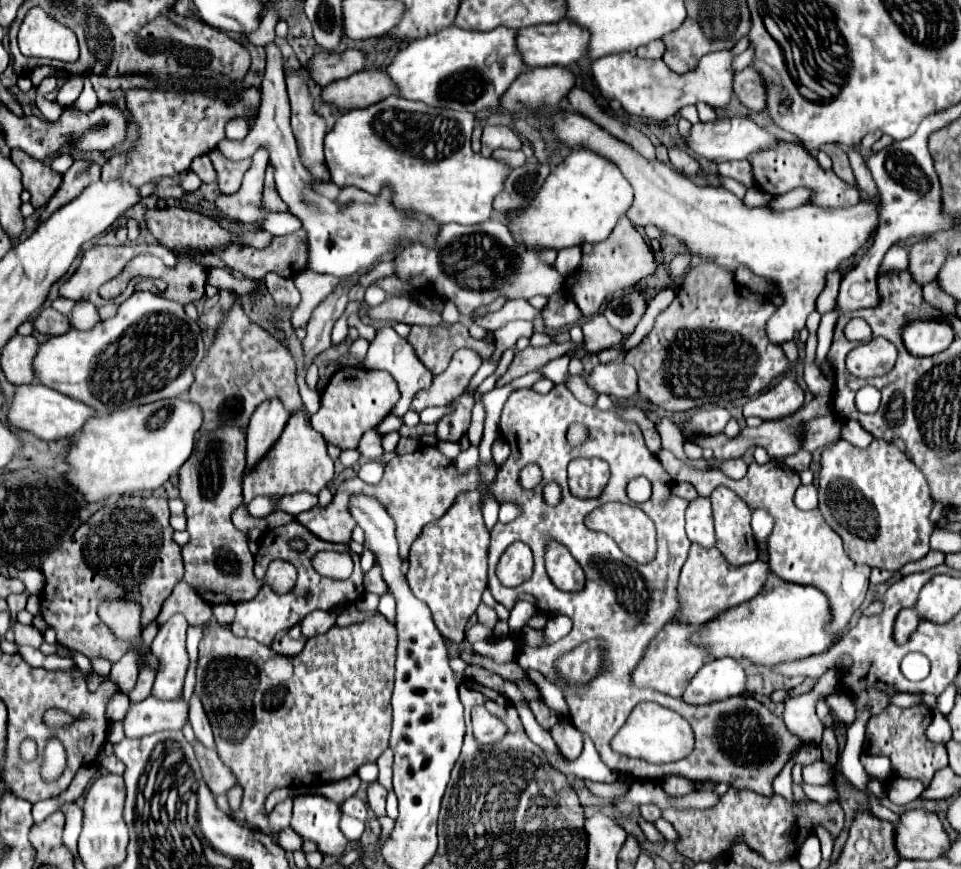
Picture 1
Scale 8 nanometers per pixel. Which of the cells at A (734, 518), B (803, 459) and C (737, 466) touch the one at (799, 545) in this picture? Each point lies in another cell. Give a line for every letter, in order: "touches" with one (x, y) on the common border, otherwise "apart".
A: touches (735, 493)
B: touches (791, 467)
C: touches (731, 477)

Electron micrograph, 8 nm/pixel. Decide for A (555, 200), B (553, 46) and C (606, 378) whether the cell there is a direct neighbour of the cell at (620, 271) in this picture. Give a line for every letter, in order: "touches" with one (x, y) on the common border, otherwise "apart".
A: touches (607, 236)
B: apart
C: apart

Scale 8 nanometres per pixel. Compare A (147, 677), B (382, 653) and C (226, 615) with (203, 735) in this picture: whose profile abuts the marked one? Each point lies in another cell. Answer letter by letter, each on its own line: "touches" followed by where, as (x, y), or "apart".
A: apart
B: touches (207, 717)
C: apart

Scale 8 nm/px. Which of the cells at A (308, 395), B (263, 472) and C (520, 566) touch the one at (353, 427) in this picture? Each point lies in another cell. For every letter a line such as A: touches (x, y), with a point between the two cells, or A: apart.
A: touches (320, 405)
B: touches (318, 432)
C: apart

